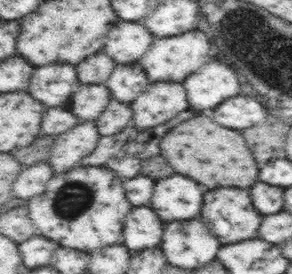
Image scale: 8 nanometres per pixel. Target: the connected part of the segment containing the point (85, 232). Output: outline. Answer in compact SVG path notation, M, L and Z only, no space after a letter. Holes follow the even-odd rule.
M102 167L69 169L64 172L64 175L60 174L56 179L56 185L52 176L42 195L28 199L30 219L34 221L38 233L58 241L62 247L70 247L78 251L94 251L106 245L122 245L124 243L122 229L130 209L132 205L126 201L126 193L120 177L112 173L112 169L102 169ZM48 187L54 187L54 189L48 189ZM82 195L84 195L84 213L76 213L76 209L80 207Z

